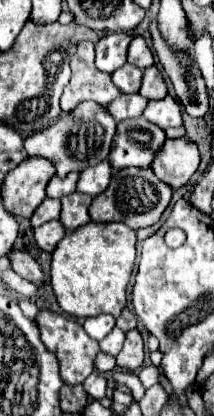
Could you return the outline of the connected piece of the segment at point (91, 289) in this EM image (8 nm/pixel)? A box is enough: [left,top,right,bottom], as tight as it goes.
[51,222,135,318]

